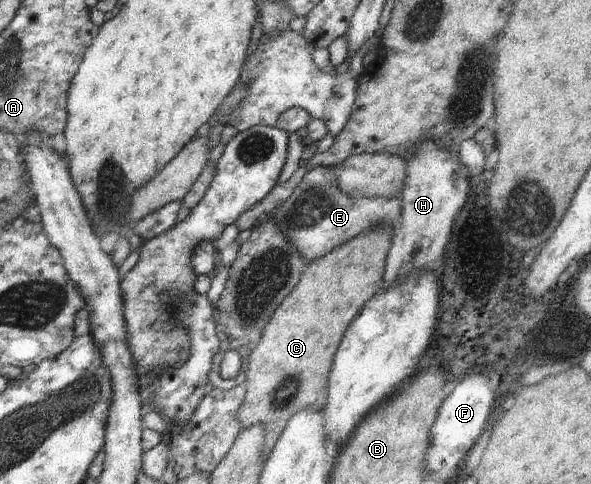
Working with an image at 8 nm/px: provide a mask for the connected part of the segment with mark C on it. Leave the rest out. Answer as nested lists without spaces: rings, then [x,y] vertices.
[[[394,225],[390,228],[388,228],[388,226],[380,226],[380,228],[376,228],[376,230],[362,232],[360,236],[352,238],[352,240],[348,240],[346,244],[336,246],[336,248],[334,248],[330,254],[324,256],[324,258],[316,258],[316,260],[312,260],[312,262],[307,263],[306,270],[304,270],[304,276],[300,278],[300,284],[298,284],[298,288],[296,288],[298,292],[292,292],[292,294],[289,294],[288,298],[285,298],[284,302],[282,302],[282,304],[280,304],[280,306],[274,310],[274,314],[272,314],[270,322],[264,326],[258,346],[256,346],[254,350],[250,351],[246,380],[243,384],[246,389],[246,396],[244,398],[244,402],[242,402],[240,408],[238,409],[236,420],[240,422],[240,426],[242,426],[241,430],[246,430],[246,428],[250,428],[250,426],[254,426],[254,424],[262,423],[264,425],[265,440],[264,446],[262,446],[262,458],[264,458],[264,460],[268,460],[270,451],[274,448],[276,441],[281,437],[282,431],[284,428],[286,428],[286,425],[288,422],[290,422],[290,418],[292,418],[292,416],[298,414],[298,412],[302,412],[302,410],[306,410],[306,408],[312,408],[312,410],[322,410],[325,406],[326,396],[328,396],[327,388],[329,372],[340,341],[342,340],[346,330],[348,330],[350,323],[361,313],[364,304],[366,304],[366,302],[368,302],[372,296],[376,296],[376,293],[381,289],[383,272],[385,270],[385,260],[391,247],[393,229]]]

